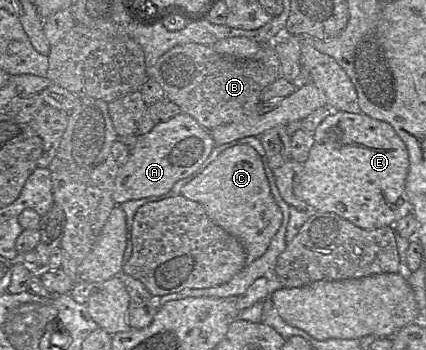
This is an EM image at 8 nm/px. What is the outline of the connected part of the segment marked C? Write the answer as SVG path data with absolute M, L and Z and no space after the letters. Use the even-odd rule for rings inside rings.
M248 144L235 145L221 152L182 188L180 195L200 204L214 224L242 243L247 265L265 253L283 220L282 210L271 193L261 157Z

